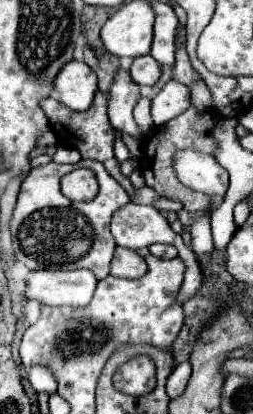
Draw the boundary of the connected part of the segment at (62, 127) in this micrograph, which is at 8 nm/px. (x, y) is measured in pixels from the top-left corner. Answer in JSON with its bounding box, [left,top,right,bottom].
[40,91,160,205]

